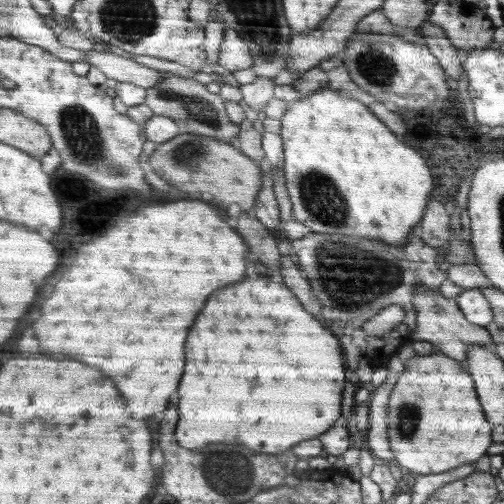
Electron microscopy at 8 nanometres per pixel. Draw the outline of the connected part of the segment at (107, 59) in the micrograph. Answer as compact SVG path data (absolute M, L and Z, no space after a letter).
M90 50L86 62L96 66L106 76L118 82L132 82L147 89L154 88L164 82L165 72L154 70L150 66L139 64L133 57L125 58L112 51Z

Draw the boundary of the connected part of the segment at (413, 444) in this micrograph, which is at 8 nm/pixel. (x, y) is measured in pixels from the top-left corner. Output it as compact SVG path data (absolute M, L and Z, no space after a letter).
M440 353L415 355L404 362L402 374L396 379L390 397L388 397L388 440L394 463L405 472L436 474L452 470L470 463L476 463L492 444L492 422L482 412L482 402L478 400L475 382L463 366L454 357Z

